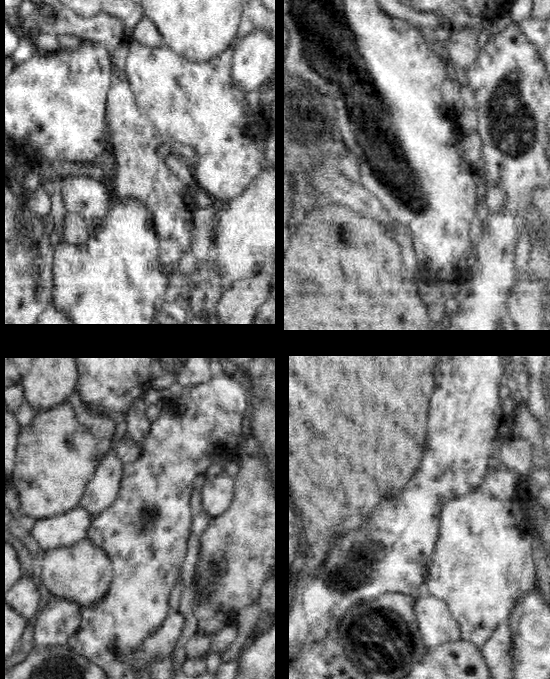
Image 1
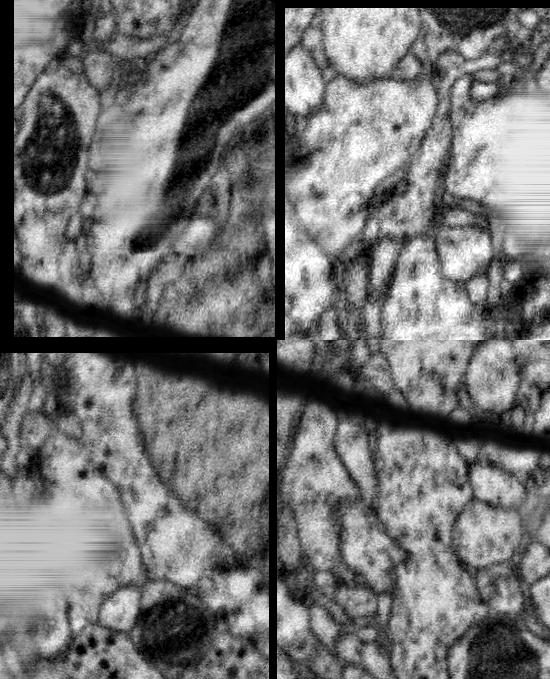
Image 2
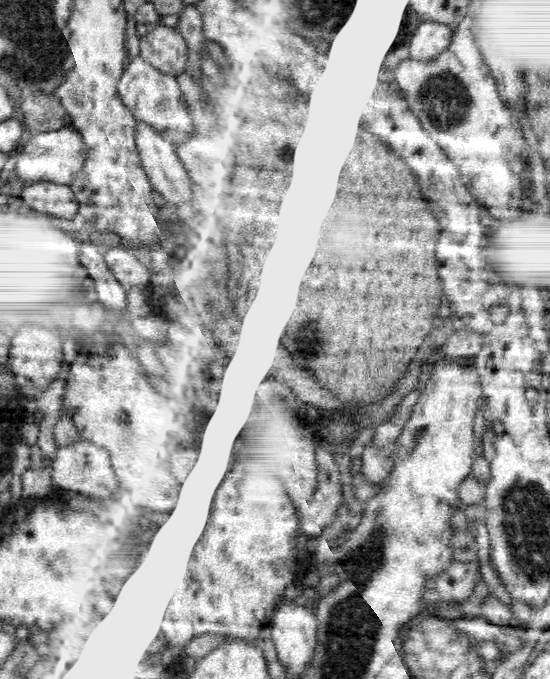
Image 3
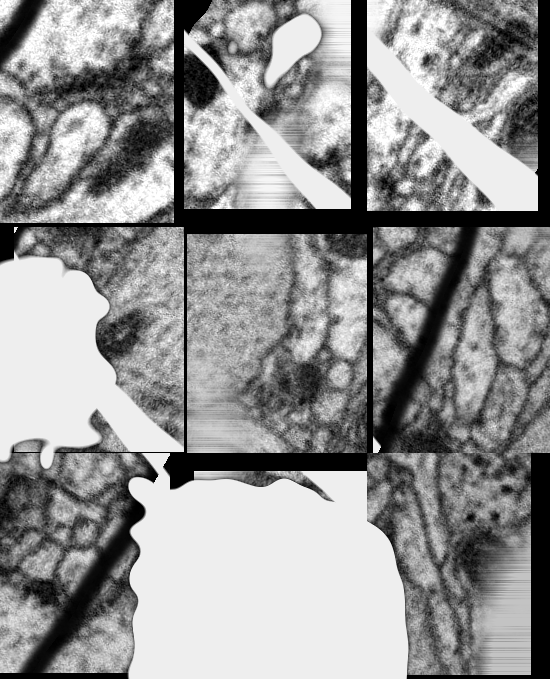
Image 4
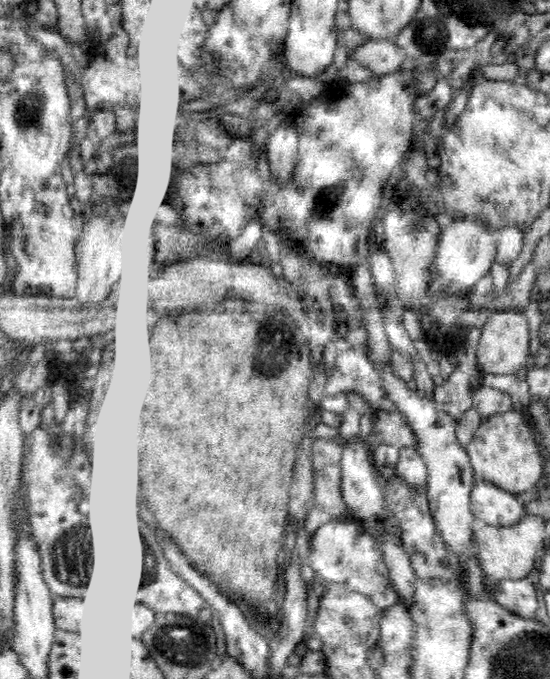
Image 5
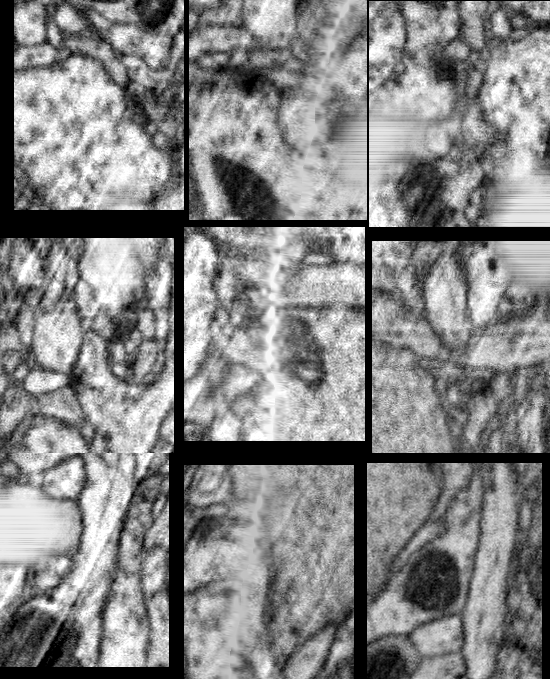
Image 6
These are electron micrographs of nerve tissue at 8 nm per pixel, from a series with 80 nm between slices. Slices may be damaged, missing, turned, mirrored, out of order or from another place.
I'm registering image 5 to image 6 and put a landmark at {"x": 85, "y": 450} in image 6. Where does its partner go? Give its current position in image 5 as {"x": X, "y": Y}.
{"x": 470, "y": 450}

